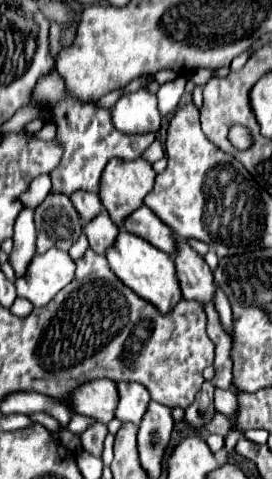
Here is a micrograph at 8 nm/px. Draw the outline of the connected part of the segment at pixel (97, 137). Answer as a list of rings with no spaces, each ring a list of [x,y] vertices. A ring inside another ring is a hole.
[[[51,67],[47,75],[35,85],[35,91],[31,93],[33,101],[43,101],[47,105],[47,115],[43,117],[43,125],[53,123],[57,127],[55,139],[63,147],[63,159],[59,167],[55,167],[51,177],[51,193],[65,193],[71,195],[75,191],[99,191],[101,183],[101,173],[103,167],[107,165],[109,159],[119,157],[119,159],[139,159],[141,153],[155,141],[153,133],[143,133],[143,135],[127,135],[121,133],[113,127],[109,109],[99,109],[95,103],[79,103],[79,99],[71,99],[67,95],[63,77]]]

